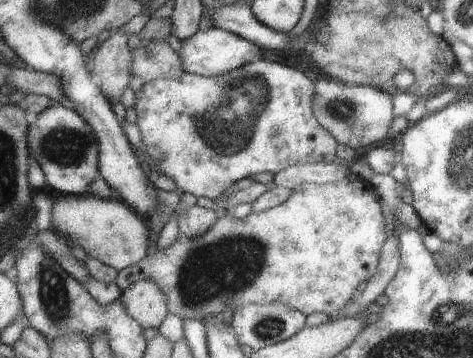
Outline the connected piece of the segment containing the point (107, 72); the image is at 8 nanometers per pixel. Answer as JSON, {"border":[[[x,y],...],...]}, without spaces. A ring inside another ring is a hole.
{"border":[[[114,32],[110,39],[98,45],[89,59],[89,69],[110,100],[122,102],[133,80],[133,52],[129,34]]]}

